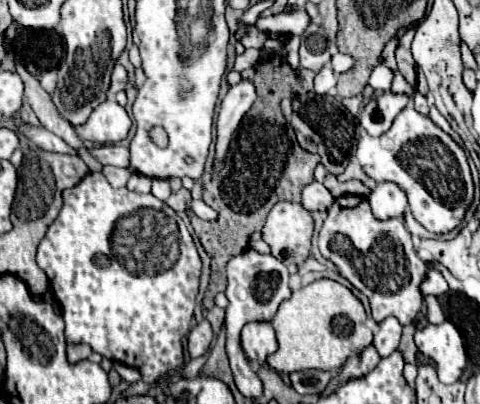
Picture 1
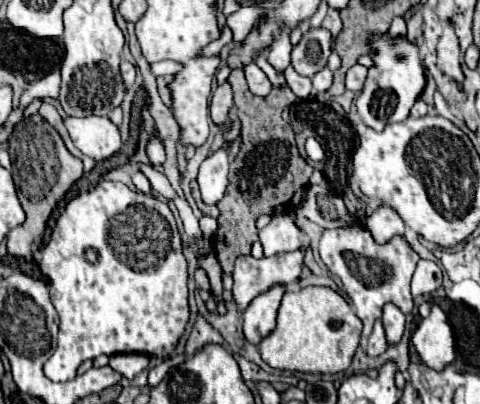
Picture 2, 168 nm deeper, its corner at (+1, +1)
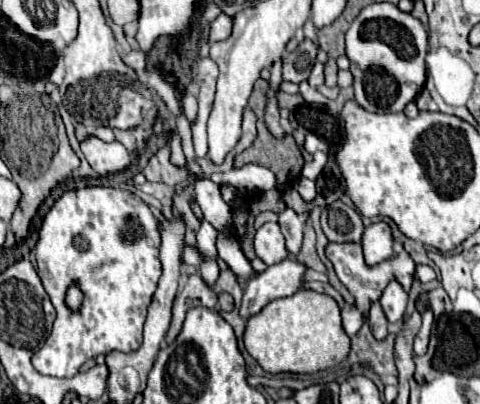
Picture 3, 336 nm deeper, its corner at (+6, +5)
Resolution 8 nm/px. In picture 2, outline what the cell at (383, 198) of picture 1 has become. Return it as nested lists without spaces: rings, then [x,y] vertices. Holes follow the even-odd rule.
[[[378,206],[368,218],[366,218],[366,228],[372,232],[376,242],[388,242],[396,234],[404,234],[404,222],[394,214],[392,206]]]

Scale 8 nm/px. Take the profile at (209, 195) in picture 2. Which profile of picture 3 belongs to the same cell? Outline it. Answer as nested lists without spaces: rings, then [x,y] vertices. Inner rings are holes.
[[[199,178],[195,182],[197,204],[203,212],[203,220],[209,222],[215,230],[229,230],[231,228],[231,206],[221,198],[219,184]]]

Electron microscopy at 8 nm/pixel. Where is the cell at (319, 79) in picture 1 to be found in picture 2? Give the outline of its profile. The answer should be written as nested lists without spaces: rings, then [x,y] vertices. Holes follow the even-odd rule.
[[[322,68],[318,74],[312,76],[312,86],[318,90],[318,92],[326,92],[330,86],[332,86],[332,72],[330,68]]]

